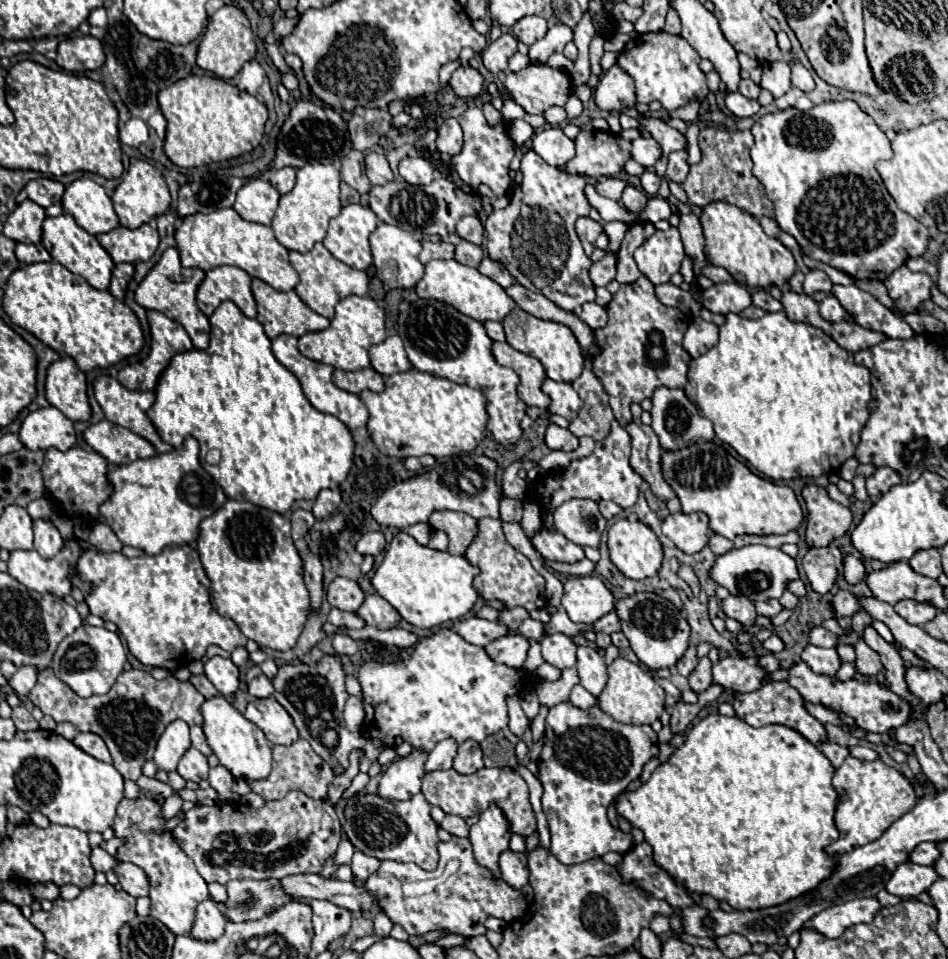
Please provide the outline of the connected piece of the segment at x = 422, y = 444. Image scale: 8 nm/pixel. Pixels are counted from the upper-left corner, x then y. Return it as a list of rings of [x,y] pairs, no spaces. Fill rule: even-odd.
[[[414,368],[388,376],[384,392],[380,394],[362,392],[360,398],[370,412],[370,422],[366,428],[374,444],[378,446],[380,452],[394,458],[410,458],[410,456],[424,456],[424,454],[430,454],[434,458],[444,458],[444,456],[464,454],[464,452],[472,452],[488,436],[488,428],[486,428],[488,398],[484,396],[482,390],[476,390],[466,384],[456,384],[452,380],[438,378],[426,372],[418,372]]]

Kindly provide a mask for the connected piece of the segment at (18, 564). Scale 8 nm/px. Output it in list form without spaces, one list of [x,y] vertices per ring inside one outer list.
[[[74,538],[64,544],[64,548],[70,548],[70,554],[68,550],[62,550],[52,560],[44,560],[36,550],[12,550],[8,574],[30,590],[66,596],[72,588],[68,574],[74,574],[82,546],[84,542]]]

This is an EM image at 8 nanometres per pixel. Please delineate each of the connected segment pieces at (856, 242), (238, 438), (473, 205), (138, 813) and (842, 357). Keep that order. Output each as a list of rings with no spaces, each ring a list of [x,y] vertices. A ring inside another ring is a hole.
[[[852,100],[814,106],[808,112],[788,108],[762,116],[754,126],[754,146],[750,150],[754,176],[764,184],[774,204],[774,220],[782,232],[796,238],[802,252],[824,262],[854,280],[886,280],[908,258],[924,256],[930,232],[910,214],[902,212],[888,194],[878,170],[878,160],[892,158],[892,146],[878,124]]]
[[[224,302],[216,308],[216,312],[210,316],[210,346],[206,350],[190,350],[190,352],[182,352],[182,354],[176,354],[170,362],[170,366],[164,370],[164,374],[160,376],[160,382],[156,386],[156,402],[152,404],[152,408],[148,410],[148,416],[152,420],[152,424],[156,426],[160,438],[164,442],[168,442],[170,446],[174,446],[176,450],[180,450],[184,446],[184,440],[188,436],[196,438],[200,442],[200,450],[202,450],[202,466],[204,470],[224,488],[226,496],[232,498],[232,500],[246,500],[246,502],[252,502],[256,506],[262,506],[262,508],[268,508],[268,510],[274,510],[278,514],[286,514],[294,502],[298,500],[314,500],[318,496],[318,492],[322,488],[336,488],[340,486],[350,468],[352,468],[352,460],[354,460],[354,440],[352,440],[352,434],[350,430],[346,428],[344,422],[340,422],[336,416],[330,416],[330,414],[322,414],[318,412],[316,408],[310,406],[310,402],[306,400],[304,392],[302,392],[302,386],[298,382],[298,378],[286,368],[282,366],[274,352],[272,352],[272,342],[270,338],[266,336],[264,332],[264,326],[258,322],[258,320],[252,320],[252,318],[246,318],[240,308],[234,304],[234,302]]]
[[[438,178],[428,186],[410,186],[408,182],[388,182],[384,186],[374,186],[370,190],[370,208],[376,216],[392,226],[408,232],[422,232],[426,236],[446,238],[454,234],[454,226],[462,216],[478,214],[482,210],[480,196],[468,184],[454,184],[448,178]]]
[[[140,794],[136,800],[124,798],[118,804],[114,834],[126,838],[126,844],[118,848],[118,858],[144,868],[144,872],[150,878],[150,900],[152,900],[150,914],[156,920],[160,920],[172,934],[182,936],[192,932],[196,920],[196,906],[208,898],[208,886],[204,878],[198,874],[194,862],[176,844],[172,834],[162,836],[156,834],[156,830],[164,826],[164,820],[158,816],[158,812],[160,804],[150,800],[146,794]]]
[[[768,312],[758,320],[728,314],[720,326],[718,344],[690,362],[687,379],[686,396],[712,420],[716,436],[770,480],[818,478],[838,472],[854,456],[860,432],[872,412],[870,370],[856,364],[854,354],[838,346],[820,328],[796,324],[784,312]]]

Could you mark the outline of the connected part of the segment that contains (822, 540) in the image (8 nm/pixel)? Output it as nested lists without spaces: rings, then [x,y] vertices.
[[[806,486],[802,490],[808,508],[808,528],[806,542],[808,546],[828,546],[834,538],[840,538],[848,532],[852,524],[852,514],[846,506],[834,502],[828,492],[820,486]]]

